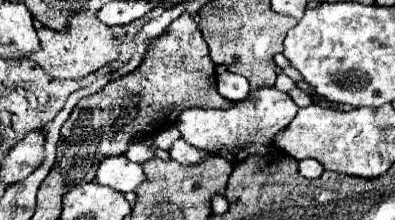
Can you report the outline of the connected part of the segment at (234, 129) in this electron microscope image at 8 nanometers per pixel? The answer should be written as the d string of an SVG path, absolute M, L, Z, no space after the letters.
M263 87L257 93L251 93L241 103L235 103L231 109L187 109L181 113L177 121L177 129L181 131L181 137L203 151L221 155L229 159L231 163L239 163L247 155L263 155L263 157L277 157L281 151L273 147L273 135L285 129L289 121L297 113L297 105L293 99L275 89L275 87Z

